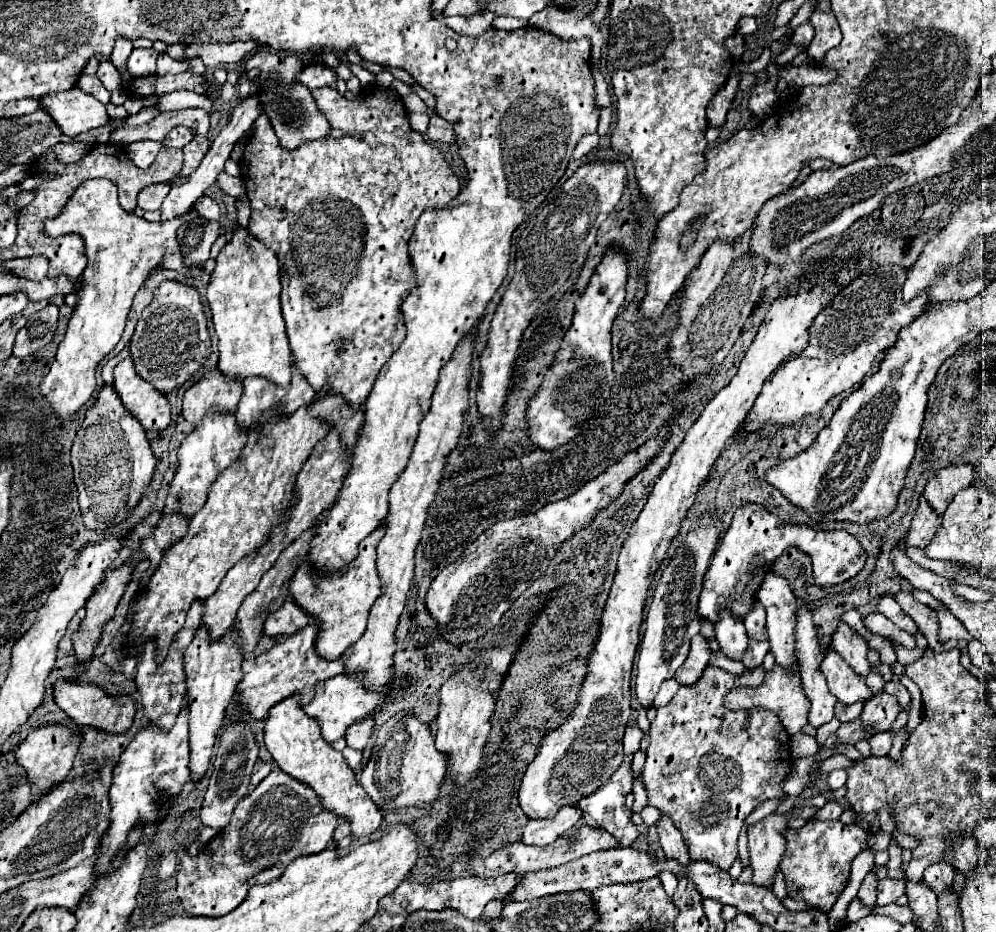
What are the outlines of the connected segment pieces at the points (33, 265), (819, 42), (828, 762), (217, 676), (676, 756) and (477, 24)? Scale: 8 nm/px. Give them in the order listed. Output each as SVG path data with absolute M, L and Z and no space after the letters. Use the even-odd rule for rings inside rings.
M29 257L29 259L11 259L3 263L3 269L15 277L25 277L31 281L41 281L47 275L49 263L45 257Z
M821 1L817 5L813 17L809 19L815 27L815 37L807 49L811 65L819 65L823 61L825 53L841 43L841 29L839 29L839 23L835 21L835 15L831 13L829 5L831 5L829 1Z
M833 755L832 757L823 760L819 767L822 774L829 774L835 769L847 769L852 765L852 761L849 761L844 755Z
M201 627L185 651L185 685L187 685L187 707L189 707L189 749L191 749L189 769L193 783L201 781L209 769L209 761L213 757L213 747L225 717L225 709L229 707L237 691L237 683L241 681L243 655L237 641L239 633L235 627L231 627L231 631L225 637L221 637L221 641L211 641L207 629Z
M707 667L699 683L681 687L669 705L657 709L657 717L651 723L651 741L645 751L647 761L641 775L645 779L649 805L673 819L675 827L683 833L691 861L707 861L723 871L727 871L737 859L737 837L745 817L767 799L785 799L781 781L791 769L791 753L789 735L779 717L769 709L723 709L723 697L729 689L735 686L758 687L764 675L762 667L749 669L741 677L733 677L719 667Z
M485 11L485 13L473 15L473 17L461 17L461 15L459 17L445 17L445 25L459 35L477 37L479 33L483 33L493 23L493 19L495 19L495 13Z

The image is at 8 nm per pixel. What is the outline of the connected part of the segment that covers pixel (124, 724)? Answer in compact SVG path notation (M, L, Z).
M55 681L55 703L67 713L67 717L79 727L95 727L105 733L127 733L135 719L135 703L131 697L109 697L93 683L67 683Z

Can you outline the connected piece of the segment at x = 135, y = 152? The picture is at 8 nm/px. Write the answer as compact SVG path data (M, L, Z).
M137 141L137 143L131 143L127 147L127 153L129 153L129 159L139 169L147 169L155 161L159 149L161 149L159 141Z

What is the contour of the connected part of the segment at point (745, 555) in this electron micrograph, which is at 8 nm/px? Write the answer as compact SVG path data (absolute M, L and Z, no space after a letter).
M749 503L737 509L729 531L725 533L721 545L713 553L711 565L703 579L703 591L699 597L699 617L703 621L715 623L719 609L731 609L735 619L743 621L757 601L759 585L763 583L763 573L771 569L775 559L789 547L799 547L813 559L813 577L821 577L821 587L839 585L853 579L865 565L867 553L859 541L845 531L813 531L805 525L785 525L775 515L771 515L761 505Z

